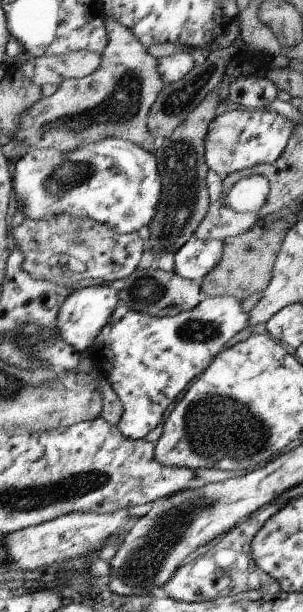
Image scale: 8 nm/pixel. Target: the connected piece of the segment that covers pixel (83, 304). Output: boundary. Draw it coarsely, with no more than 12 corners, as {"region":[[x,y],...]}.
{"region":[[110,286],[72,291],[57,329],[84,353],[120,305]]}

